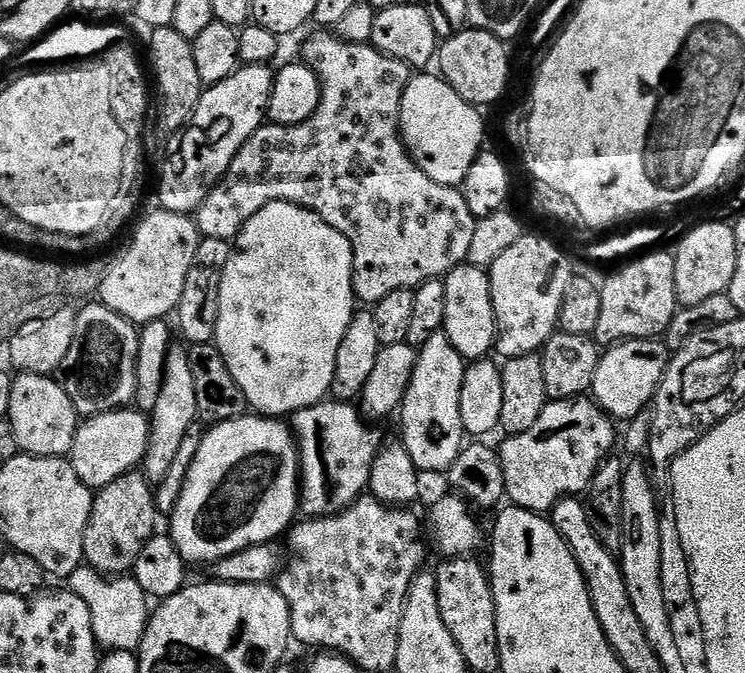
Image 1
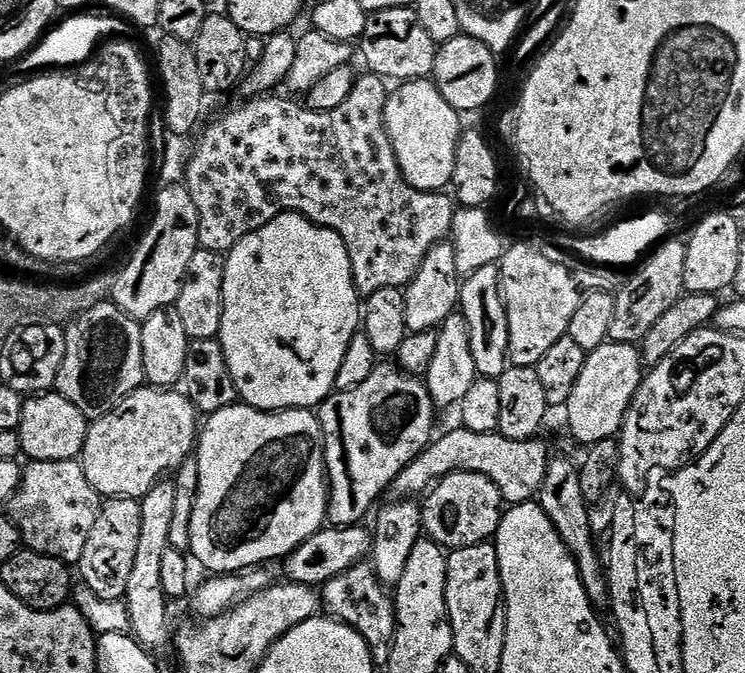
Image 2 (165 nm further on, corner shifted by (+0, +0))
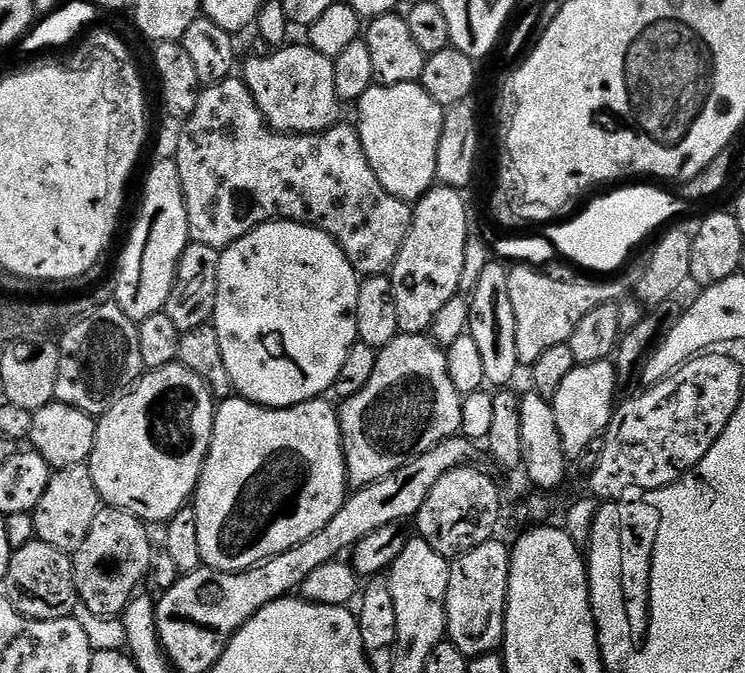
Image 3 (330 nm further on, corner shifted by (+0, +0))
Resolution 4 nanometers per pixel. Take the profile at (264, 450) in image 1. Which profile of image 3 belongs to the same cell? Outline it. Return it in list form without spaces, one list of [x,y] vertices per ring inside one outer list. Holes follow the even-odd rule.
[[[229,398],[219,401],[214,422],[212,445],[208,447],[208,457],[196,487],[194,507],[198,518],[198,546],[202,546],[202,558],[207,567],[215,568],[217,572],[245,572],[263,564],[265,560],[274,558],[318,534],[342,510],[345,500],[350,495],[348,478],[348,463],[344,460],[344,435],[340,433],[340,414],[335,407],[327,404],[327,399],[317,398],[304,404],[295,404],[293,408],[263,408],[261,404],[252,404],[243,398]]]

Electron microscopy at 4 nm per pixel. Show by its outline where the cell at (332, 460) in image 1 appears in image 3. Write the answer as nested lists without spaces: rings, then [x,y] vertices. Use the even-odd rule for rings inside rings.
[[[399,334],[392,342],[379,349],[376,357],[376,366],[374,374],[370,378],[370,382],[358,394],[351,396],[350,399],[343,401],[339,405],[340,414],[340,433],[344,435],[344,460],[348,463],[349,481],[357,489],[367,488],[369,484],[378,482],[382,478],[392,476],[402,466],[406,466],[411,460],[416,460],[422,454],[426,454],[430,450],[434,450],[434,446],[438,446],[444,440],[448,440],[451,436],[460,432],[460,423],[462,422],[462,406],[464,405],[460,391],[454,386],[454,378],[451,377],[448,369],[448,353],[444,348],[439,346],[431,335],[421,334],[418,336],[406,336]]]

